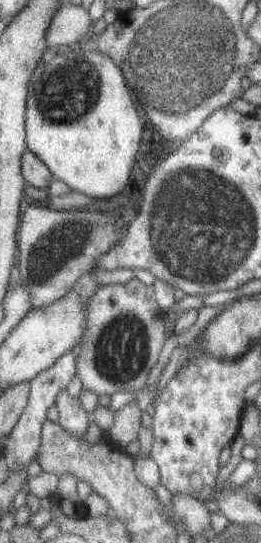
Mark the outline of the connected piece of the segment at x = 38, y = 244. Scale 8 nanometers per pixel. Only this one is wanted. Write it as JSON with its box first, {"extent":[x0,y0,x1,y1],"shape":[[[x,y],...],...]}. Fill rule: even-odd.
{"extent":[17,205,119,308],"shape":[[[40,205],[24,206],[19,216],[17,283],[28,289],[31,308],[42,307],[63,296],[81,274],[92,268],[95,258],[108,252],[119,240],[117,222],[96,208],[57,211]]]}

